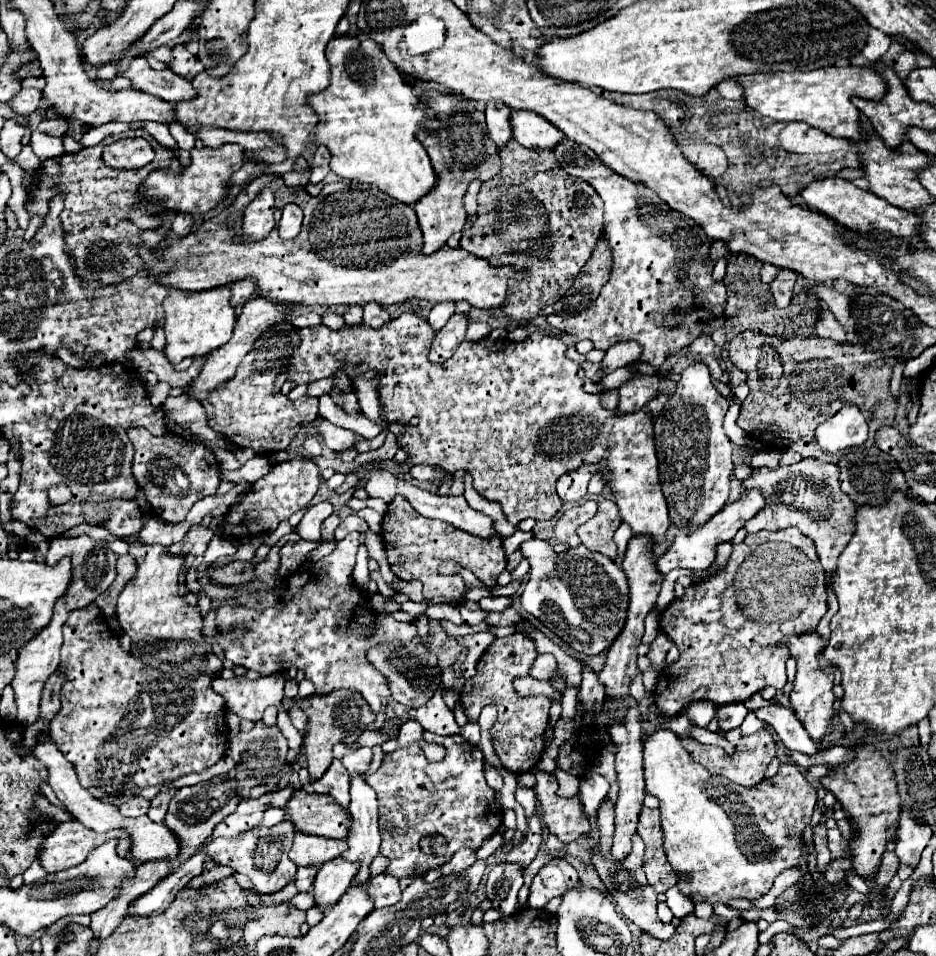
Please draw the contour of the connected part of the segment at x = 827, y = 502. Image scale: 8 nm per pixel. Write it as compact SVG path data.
M802 459L796 465L790 467L778 467L778 469L754 469L754 473L742 481L745 490L758 488L766 497L766 507L756 513L750 521L744 523L744 529L748 533L756 533L760 529L768 531L780 531L788 527L800 529L806 537L810 537L816 545L818 559L826 573L830 575L828 589L834 589L834 575L836 575L836 561L840 551L846 547L846 543L852 537L854 531L854 515L856 515L856 503L840 491L840 467L838 465L826 465L816 459Z

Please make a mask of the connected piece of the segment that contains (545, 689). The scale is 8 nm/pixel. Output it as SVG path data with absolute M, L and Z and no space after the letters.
M530 675L526 677L516 677L514 679L514 689L520 697L532 697L532 695L544 695L544 697L550 697L552 703L560 701L562 695L554 689L554 685L550 681L540 681L540 679L534 679Z

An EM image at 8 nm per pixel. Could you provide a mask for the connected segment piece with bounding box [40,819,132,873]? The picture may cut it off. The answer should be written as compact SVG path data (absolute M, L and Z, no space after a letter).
M68 821L58 823L56 829L44 839L42 851L40 851L40 863L48 873L56 873L62 869L70 869L80 865L92 849L106 843L108 839L118 837L120 843L116 847L120 857L126 857L130 851L130 841L126 831L114 829L108 833L96 833L88 827L84 827L80 821Z

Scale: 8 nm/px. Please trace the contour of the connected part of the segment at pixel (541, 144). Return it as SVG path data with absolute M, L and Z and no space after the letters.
M528 111L512 113L510 123L512 123L512 137L528 149L550 149L556 147L560 139L564 139L560 131L552 127L552 123Z

